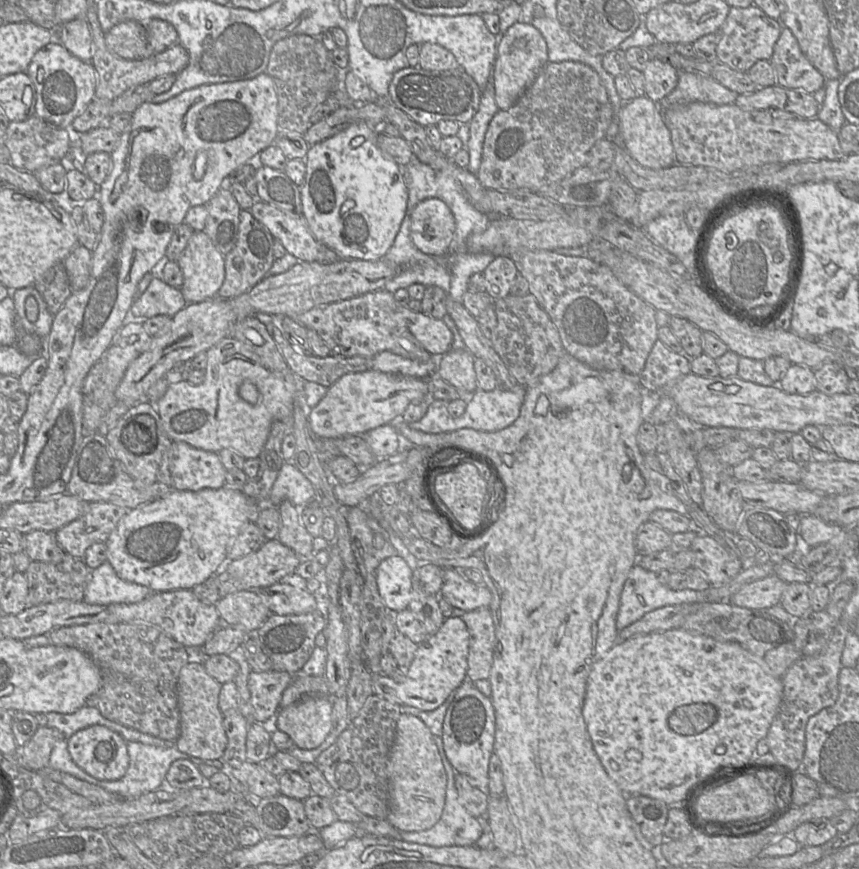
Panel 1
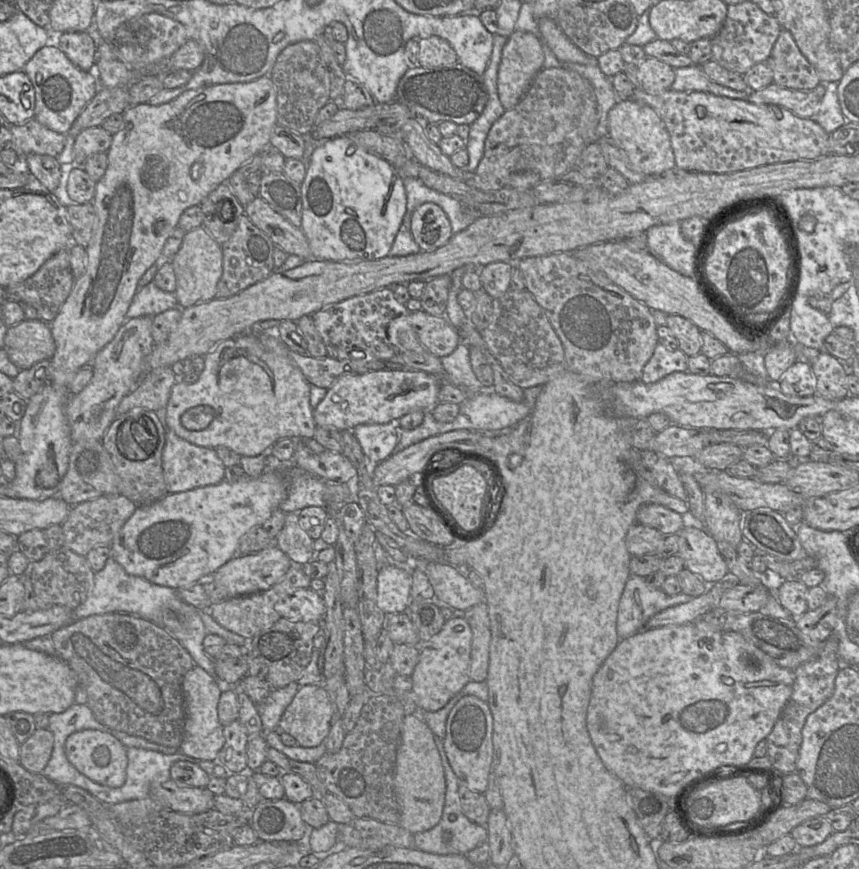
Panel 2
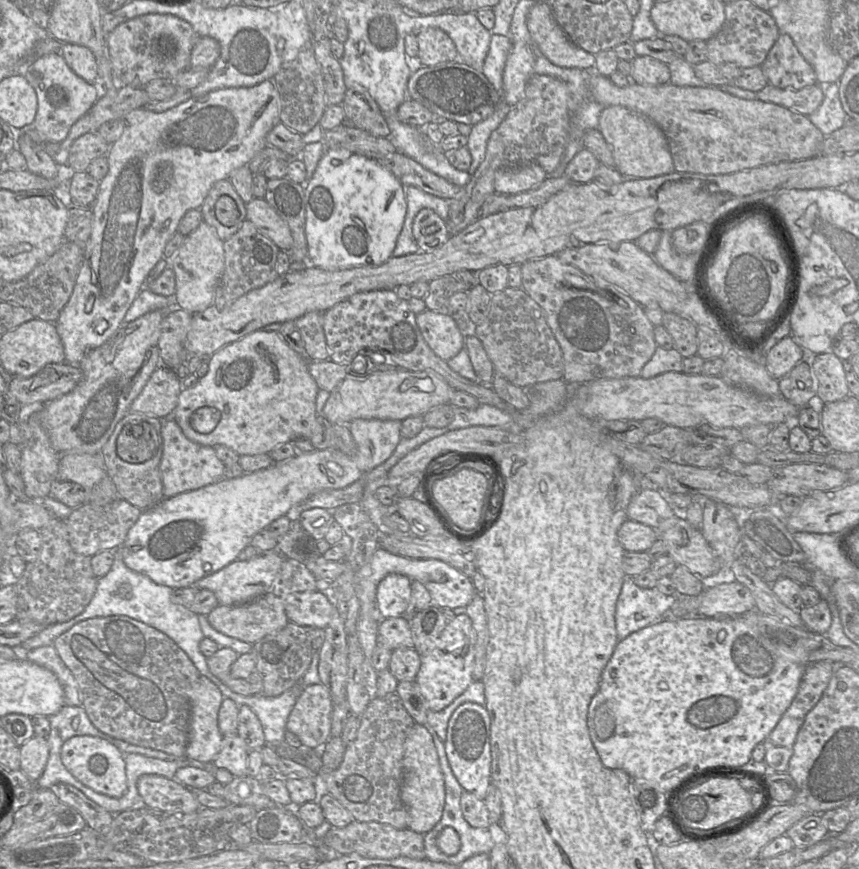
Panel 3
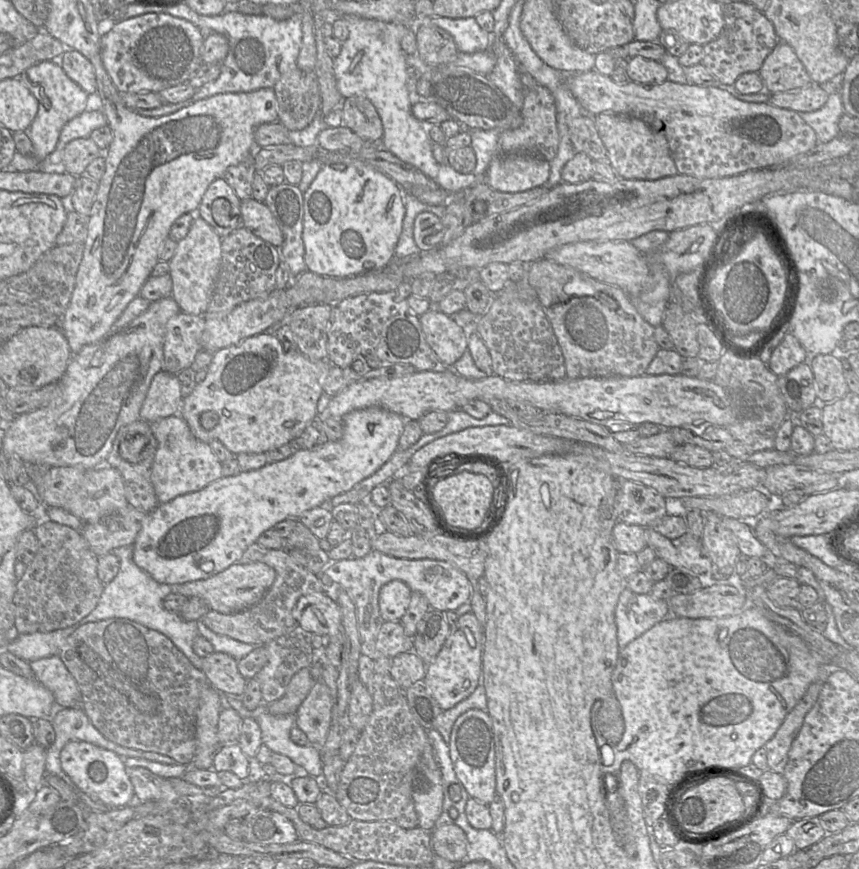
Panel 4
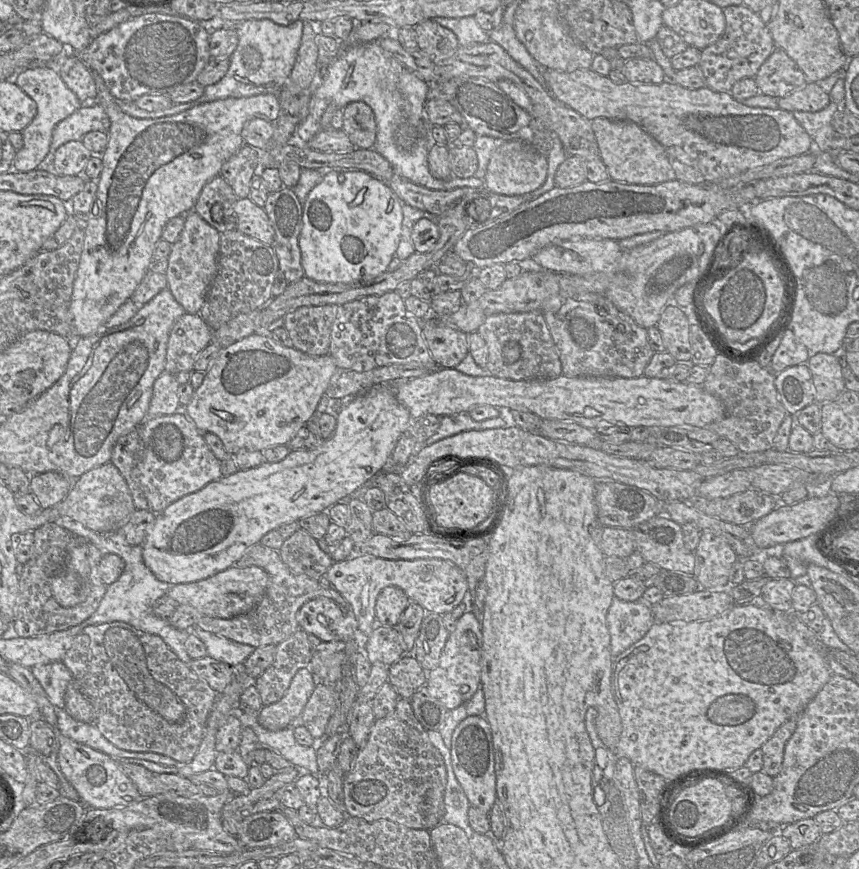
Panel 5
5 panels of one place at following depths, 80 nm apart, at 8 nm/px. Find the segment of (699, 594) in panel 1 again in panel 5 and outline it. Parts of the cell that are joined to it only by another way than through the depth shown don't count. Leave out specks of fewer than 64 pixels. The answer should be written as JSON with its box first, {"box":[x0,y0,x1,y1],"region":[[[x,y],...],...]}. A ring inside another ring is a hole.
{"box":[607,597,654,659],"region":[[[614,597],[607,613],[613,659],[642,639],[654,625],[650,606],[642,600],[627,602]]]}

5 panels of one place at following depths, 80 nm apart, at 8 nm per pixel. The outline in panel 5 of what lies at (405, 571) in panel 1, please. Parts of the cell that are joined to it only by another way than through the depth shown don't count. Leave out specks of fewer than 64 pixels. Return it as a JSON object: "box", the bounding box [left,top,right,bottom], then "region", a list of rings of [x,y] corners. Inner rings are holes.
{"box":[375,586,410,627],"region":[[[397,586],[382,589],[375,606],[377,625],[396,627],[410,602],[406,593]]]}

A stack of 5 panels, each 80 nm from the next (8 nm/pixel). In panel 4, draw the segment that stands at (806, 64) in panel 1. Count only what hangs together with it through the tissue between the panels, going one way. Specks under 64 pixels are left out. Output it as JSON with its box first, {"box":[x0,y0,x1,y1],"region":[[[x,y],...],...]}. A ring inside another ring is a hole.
{"box":[759,41,812,94],"region":[[[783,41],[765,58],[759,74],[769,94],[799,89],[812,82],[794,49]]]}

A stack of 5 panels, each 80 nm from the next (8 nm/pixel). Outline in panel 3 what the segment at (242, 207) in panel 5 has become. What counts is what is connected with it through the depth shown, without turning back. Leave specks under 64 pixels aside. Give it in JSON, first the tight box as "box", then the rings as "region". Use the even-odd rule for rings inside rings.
{"box":[246,197,294,251],"region":[[[254,197],[246,204],[246,219],[270,238],[280,250],[288,251],[293,246],[294,240],[288,224],[264,198]]]}

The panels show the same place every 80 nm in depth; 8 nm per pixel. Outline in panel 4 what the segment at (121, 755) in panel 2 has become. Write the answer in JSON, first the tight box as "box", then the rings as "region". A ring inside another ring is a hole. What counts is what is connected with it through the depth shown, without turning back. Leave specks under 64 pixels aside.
{"box":[60,741,135,808],"region":[[[69,741],[60,753],[60,762],[64,772],[77,787],[96,802],[111,808],[128,806],[135,792],[127,774],[125,760],[113,751],[84,741]]]}

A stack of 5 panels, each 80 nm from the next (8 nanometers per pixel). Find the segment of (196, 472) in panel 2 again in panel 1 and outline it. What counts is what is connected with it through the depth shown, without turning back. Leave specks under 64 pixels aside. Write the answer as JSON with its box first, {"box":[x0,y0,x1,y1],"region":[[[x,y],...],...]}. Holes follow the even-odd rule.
{"box":[169,441,227,491],"region":[[[183,441],[172,442],[169,468],[175,490],[199,491],[226,485],[227,470],[219,454]]]}

